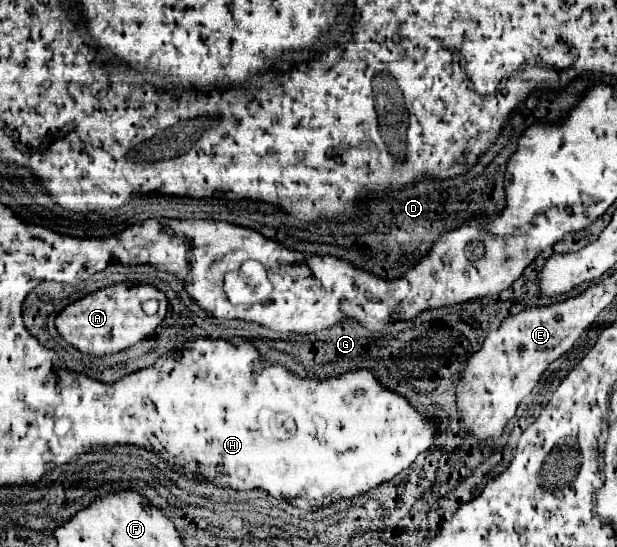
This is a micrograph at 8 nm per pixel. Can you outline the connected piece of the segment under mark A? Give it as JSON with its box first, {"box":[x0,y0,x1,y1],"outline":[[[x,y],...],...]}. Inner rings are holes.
{"box":[56,282,168,356],"outline":[[[118,282],[104,286],[96,290],[90,296],[84,296],[80,300],[70,302],[56,318],[56,328],[62,334],[62,338],[76,346],[82,354],[94,354],[94,356],[104,356],[112,354],[118,350],[124,350],[142,338],[148,338],[156,326],[164,320],[168,312],[168,298],[162,290],[152,286],[150,282],[142,284],[130,284],[130,282]],[[146,300],[158,300],[158,312],[154,316],[144,316],[142,306]]]}

